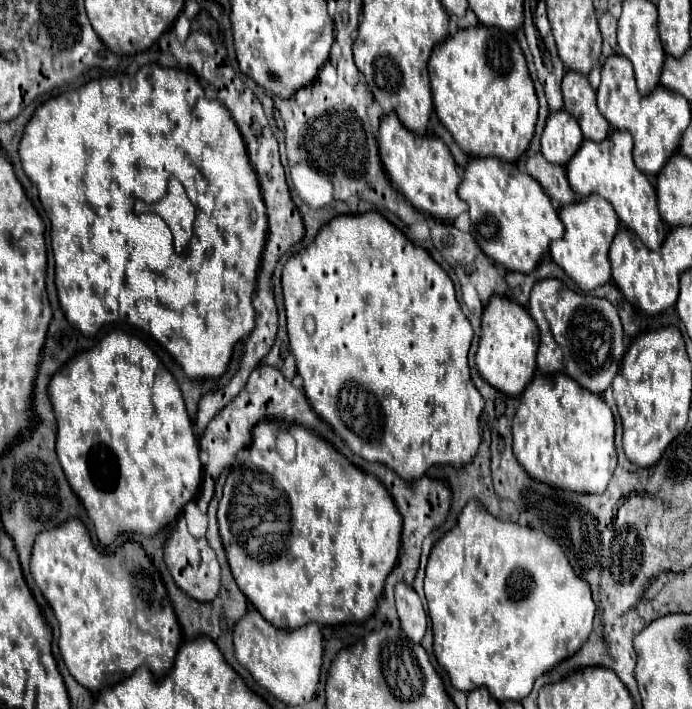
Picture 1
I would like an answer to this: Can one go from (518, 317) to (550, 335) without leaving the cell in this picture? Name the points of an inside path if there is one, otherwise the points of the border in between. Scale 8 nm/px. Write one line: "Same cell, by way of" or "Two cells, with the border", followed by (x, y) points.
Two cells, with the border (529, 312), (529, 315), (531, 315), (533, 321), (535, 321), (535, 323), (537, 324), (540, 333), (540, 347), (536, 356), (537, 373)

